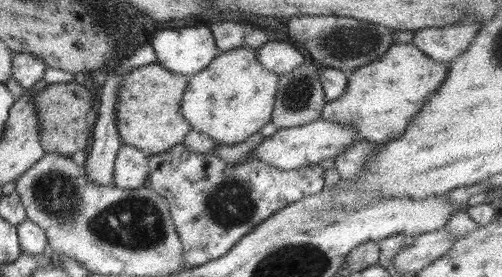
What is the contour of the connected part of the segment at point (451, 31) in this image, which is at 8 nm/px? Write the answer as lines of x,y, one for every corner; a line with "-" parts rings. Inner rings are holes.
482,22
428,27
415,31
412,43
432,61
450,64
455,57
469,49
481,27

